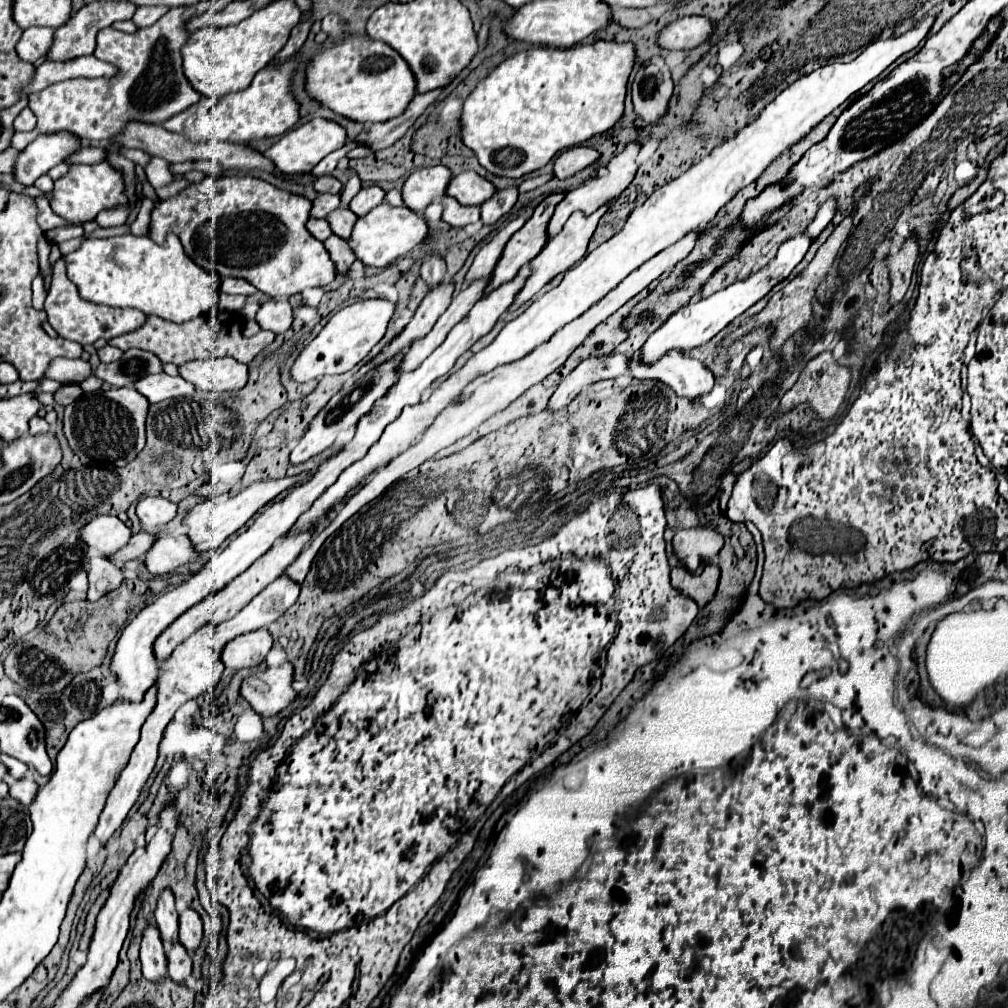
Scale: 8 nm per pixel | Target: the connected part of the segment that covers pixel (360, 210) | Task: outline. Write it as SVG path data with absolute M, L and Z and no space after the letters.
M368 185L368 187L362 187L362 191L352 199L350 203L350 209L362 217L366 213L370 213L374 207L382 205L384 203L384 197L386 197L386 191L378 185Z

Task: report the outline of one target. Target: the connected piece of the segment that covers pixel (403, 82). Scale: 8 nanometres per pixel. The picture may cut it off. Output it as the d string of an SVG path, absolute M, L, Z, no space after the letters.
M346 35L330 49L324 49L312 59L306 69L308 93L332 111L360 123L388 121L406 111L416 97L416 79L410 65L382 41L362 35Z

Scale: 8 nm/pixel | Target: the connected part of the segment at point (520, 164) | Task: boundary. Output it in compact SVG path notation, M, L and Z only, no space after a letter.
M596 41L570 49L534 47L502 61L470 93L462 109L462 141L474 149L480 165L500 177L522 177L544 167L560 151L610 131L624 115L628 77L636 63L634 43Z

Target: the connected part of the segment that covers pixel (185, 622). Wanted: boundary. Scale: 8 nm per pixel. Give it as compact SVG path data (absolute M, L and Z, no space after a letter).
M300 533L296 537L282 537L278 539L256 563L252 563L242 575L238 575L234 581L230 581L222 591L202 599L200 603L196 603L190 611L186 611L186 615L180 615L160 637L158 637L158 643L154 643L154 653L160 661L164 661L166 657L170 657L170 651L174 651L174 647L178 643L182 643L182 639L188 639L190 633L198 631L200 627L212 623L212 625L218 625L222 621L228 621L232 619L240 609L244 609L264 587L268 587L272 581L276 581L284 571L286 567L300 555L300 551L304 549L304 545L310 541L312 533Z

